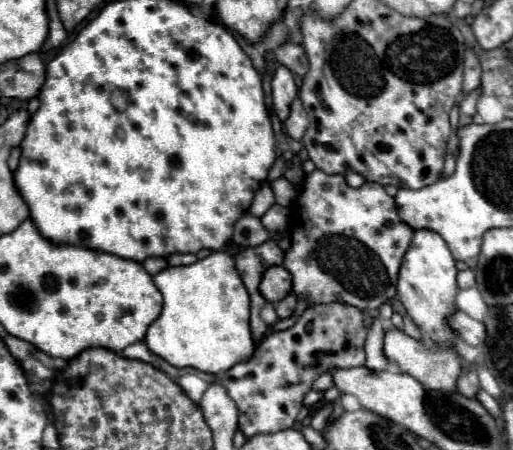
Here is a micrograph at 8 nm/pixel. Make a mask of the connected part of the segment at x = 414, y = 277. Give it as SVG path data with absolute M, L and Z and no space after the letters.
M428 228L414 230L414 238L402 258L396 290L408 316L422 328L424 336L436 344L448 344L450 338L454 338L454 332L448 326L448 316L456 310L456 272L456 260L452 258L442 236L430 232Z

